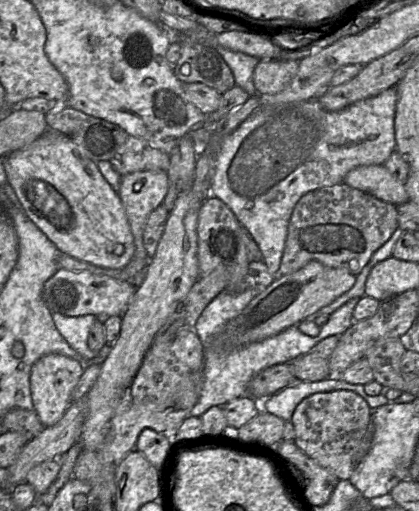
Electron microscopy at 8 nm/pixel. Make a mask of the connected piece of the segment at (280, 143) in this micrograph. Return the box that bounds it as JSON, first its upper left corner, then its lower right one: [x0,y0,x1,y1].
[210,87,397,276]

